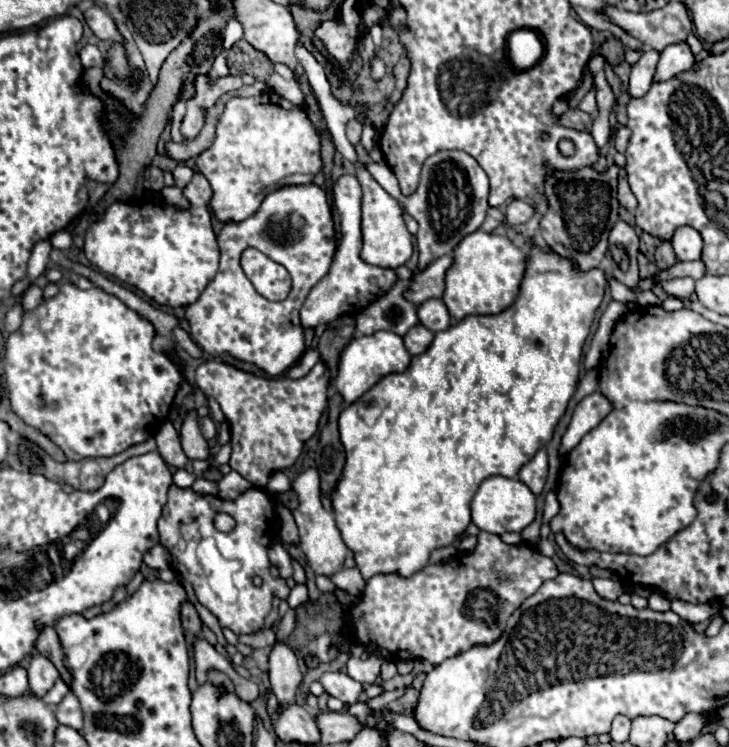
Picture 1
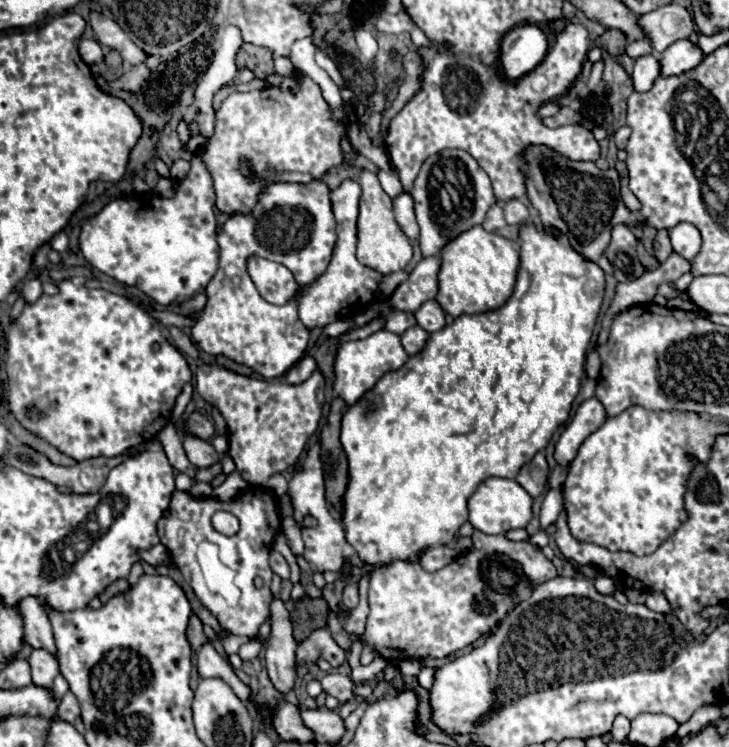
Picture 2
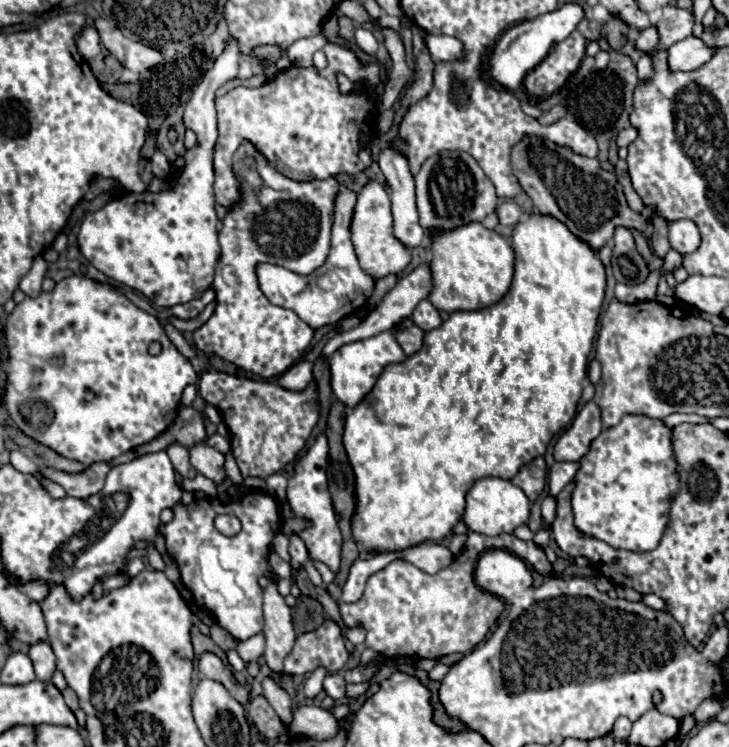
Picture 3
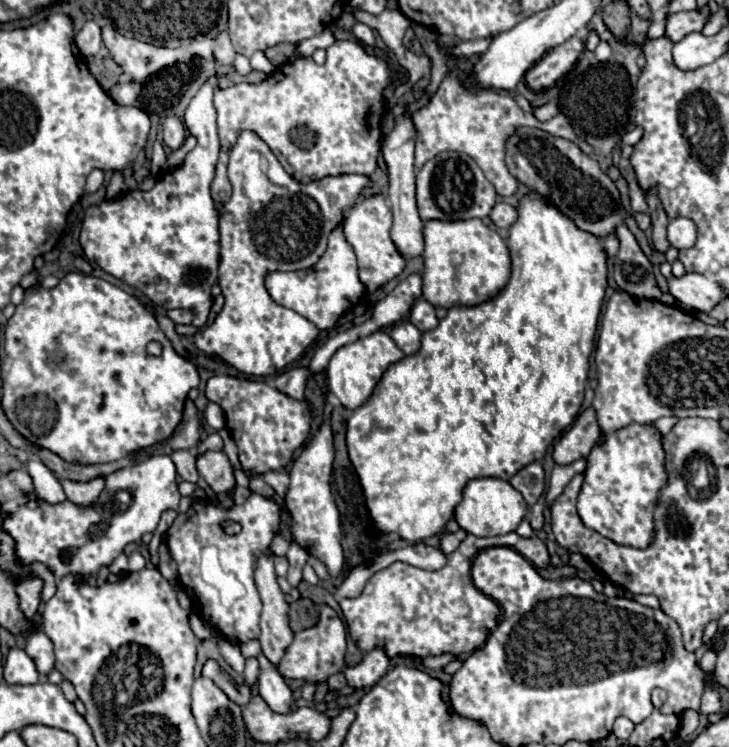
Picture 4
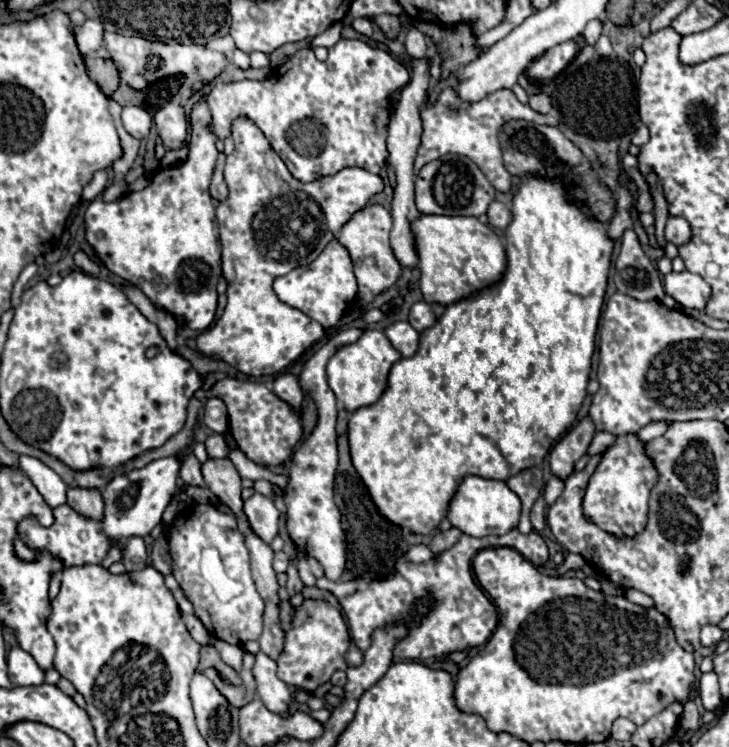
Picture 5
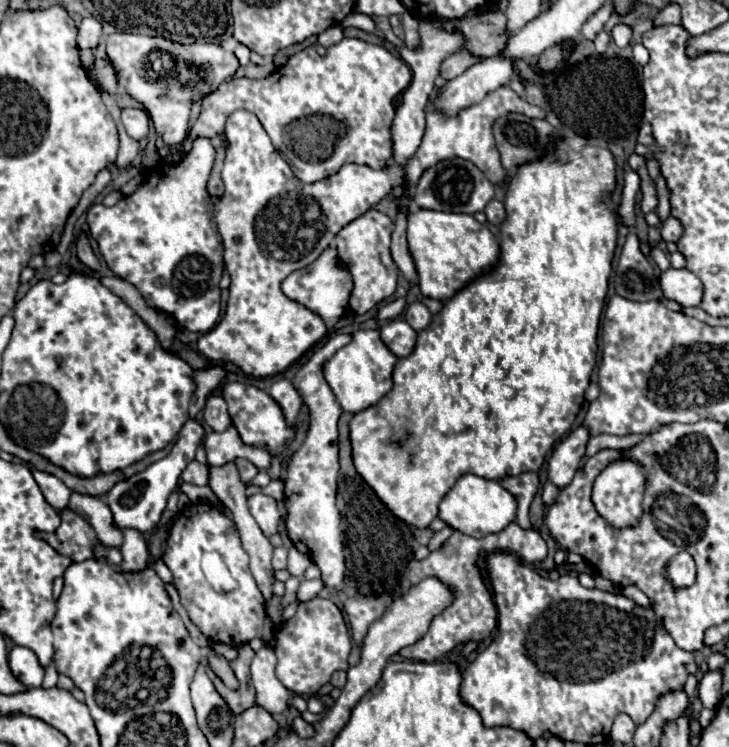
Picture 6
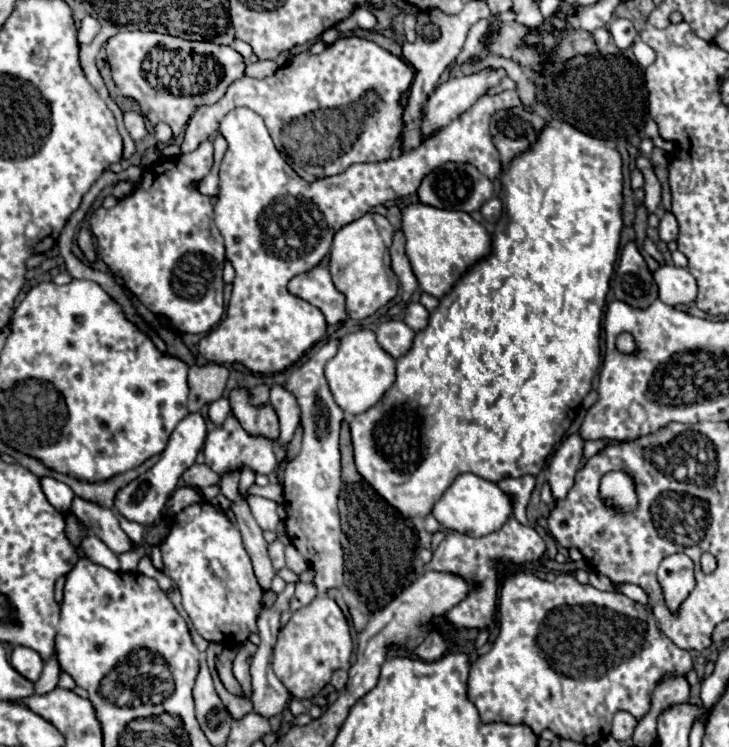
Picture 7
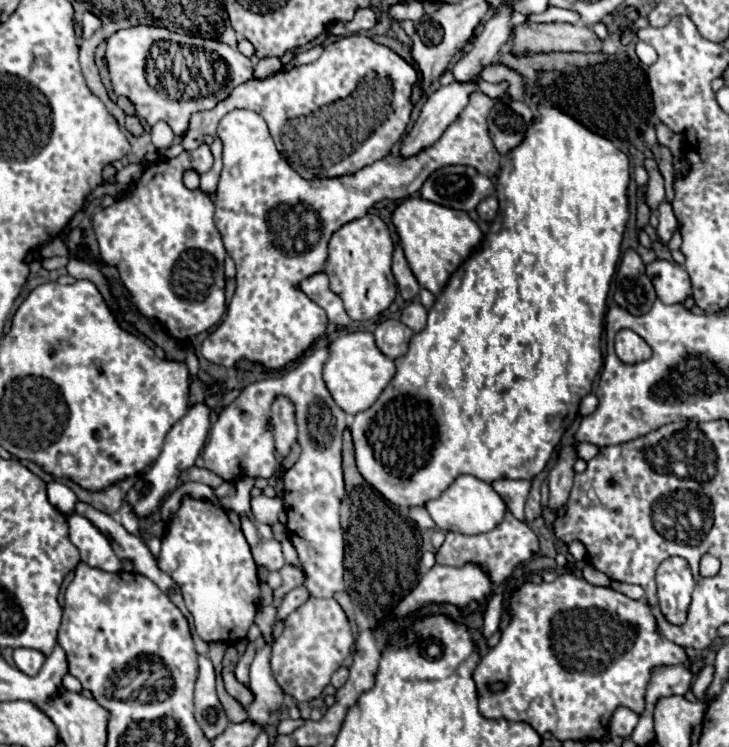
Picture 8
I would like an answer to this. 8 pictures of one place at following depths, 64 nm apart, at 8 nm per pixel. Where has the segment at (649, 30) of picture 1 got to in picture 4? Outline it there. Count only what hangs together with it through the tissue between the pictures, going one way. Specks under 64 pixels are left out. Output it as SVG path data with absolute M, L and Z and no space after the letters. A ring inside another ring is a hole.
M694 8L688 12L676 12L668 16L666 36L672 36L672 42L682 40L690 32L702 32L702 28L710 22L710 8Z

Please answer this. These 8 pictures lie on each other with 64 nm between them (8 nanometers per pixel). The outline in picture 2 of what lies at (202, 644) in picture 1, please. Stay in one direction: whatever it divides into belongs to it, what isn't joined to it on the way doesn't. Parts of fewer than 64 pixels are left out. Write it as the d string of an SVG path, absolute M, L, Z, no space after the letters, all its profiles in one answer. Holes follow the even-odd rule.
M210 644L200 648L200 652L196 652L196 664L198 664L198 672L202 678L222 678L242 702L250 698L250 688L244 682L240 682L232 666L226 660L222 660Z

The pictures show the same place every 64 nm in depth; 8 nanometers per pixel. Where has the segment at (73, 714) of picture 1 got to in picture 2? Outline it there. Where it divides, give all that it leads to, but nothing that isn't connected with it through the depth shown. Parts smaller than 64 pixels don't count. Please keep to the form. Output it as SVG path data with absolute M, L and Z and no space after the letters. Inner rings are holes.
M66 692L62 702L60 702L60 718L64 722L74 722L74 718L80 714L80 706L78 706L78 700L72 692Z

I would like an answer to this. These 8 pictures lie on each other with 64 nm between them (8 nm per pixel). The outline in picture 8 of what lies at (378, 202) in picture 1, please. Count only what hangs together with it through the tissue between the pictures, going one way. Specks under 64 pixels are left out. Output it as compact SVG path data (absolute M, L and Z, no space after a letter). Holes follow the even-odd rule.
M374 214L352 220L332 234L324 274L330 280L330 290L342 298L344 308L352 320L370 320L394 302L398 290L390 270L392 252L394 242L390 238L388 226Z

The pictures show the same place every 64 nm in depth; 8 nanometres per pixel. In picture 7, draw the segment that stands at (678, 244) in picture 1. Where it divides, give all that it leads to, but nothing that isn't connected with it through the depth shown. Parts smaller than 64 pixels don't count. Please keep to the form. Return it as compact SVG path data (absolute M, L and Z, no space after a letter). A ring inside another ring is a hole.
M664 212L662 214L658 232L660 232L660 238L664 242L670 242L670 240L676 240L678 238L678 222L676 222L676 218L674 218L672 212Z

